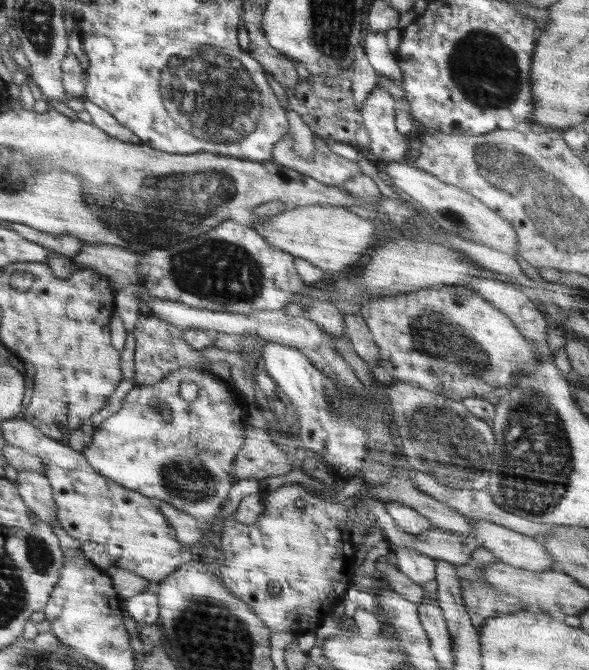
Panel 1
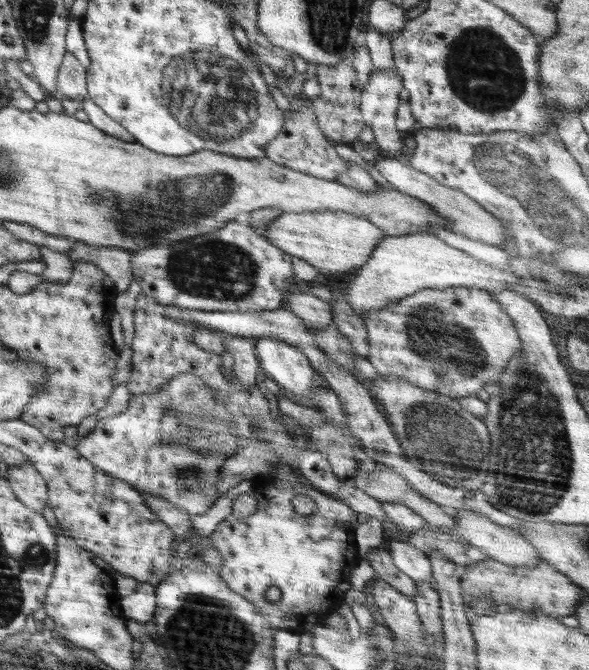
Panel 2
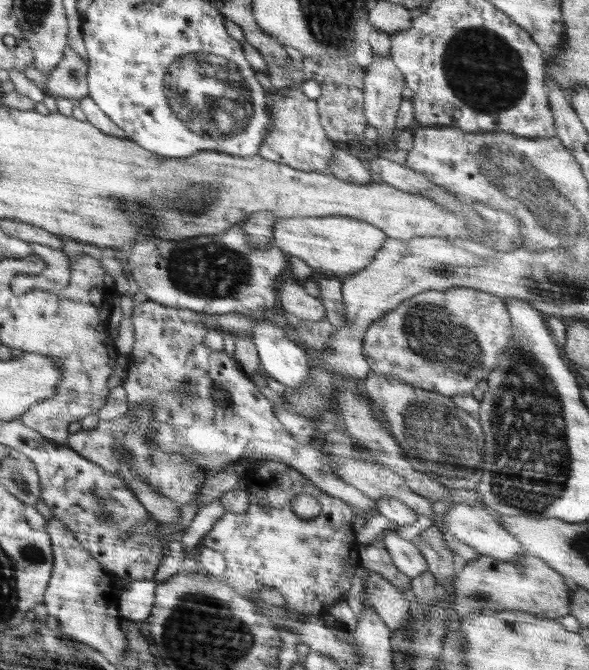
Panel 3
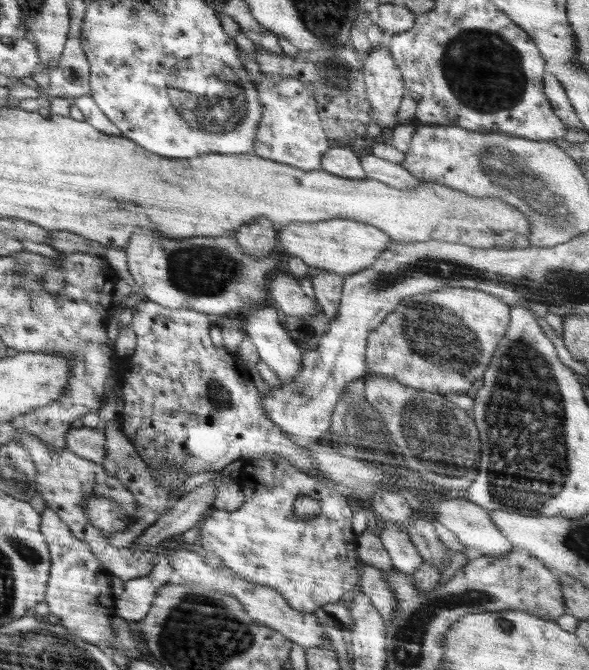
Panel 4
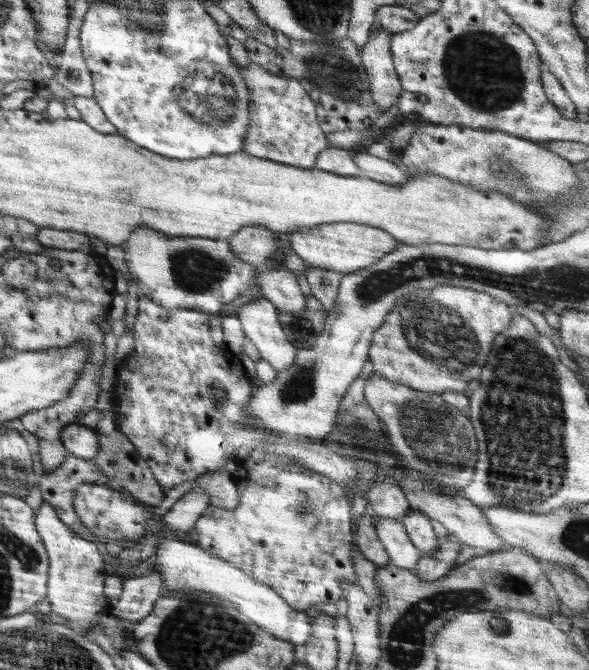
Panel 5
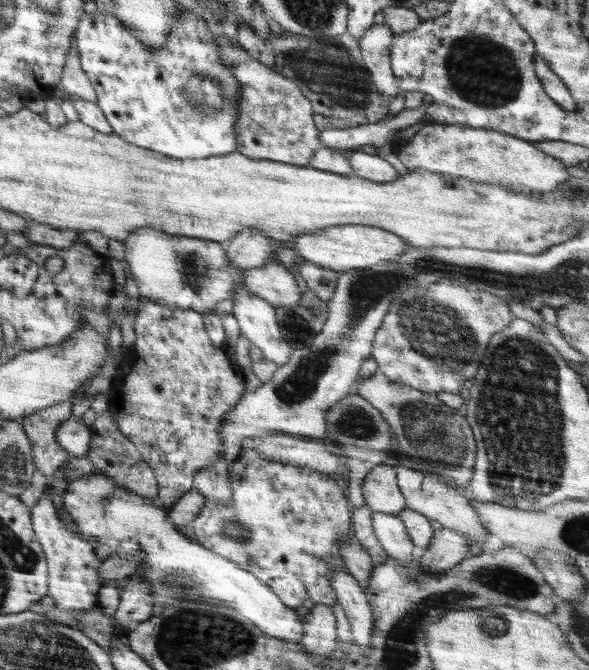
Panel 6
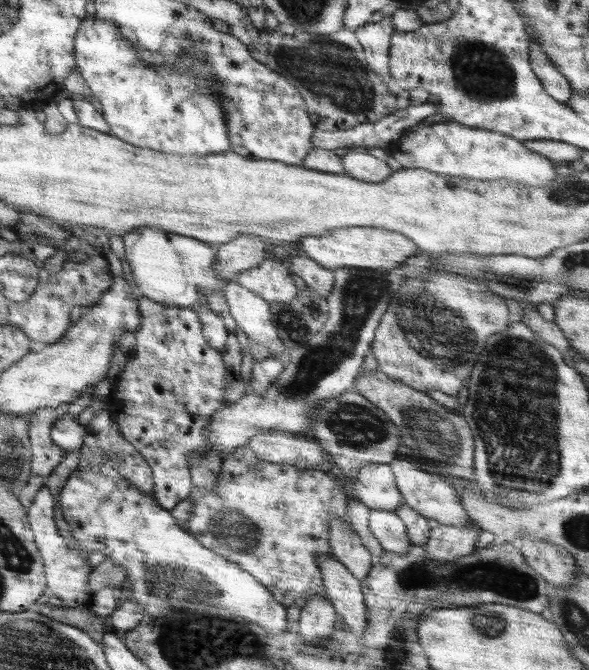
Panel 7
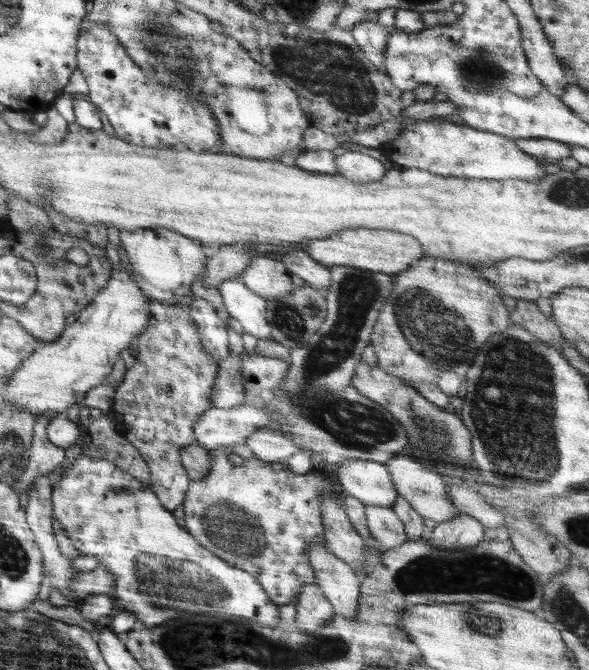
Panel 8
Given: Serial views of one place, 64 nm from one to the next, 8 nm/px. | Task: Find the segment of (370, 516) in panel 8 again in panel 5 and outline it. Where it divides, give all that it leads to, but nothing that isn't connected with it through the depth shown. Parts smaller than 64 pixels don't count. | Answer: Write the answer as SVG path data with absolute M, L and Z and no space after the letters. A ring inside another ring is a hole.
M374 516L373 526L391 563L406 572L413 572L421 552L412 545L401 521Z

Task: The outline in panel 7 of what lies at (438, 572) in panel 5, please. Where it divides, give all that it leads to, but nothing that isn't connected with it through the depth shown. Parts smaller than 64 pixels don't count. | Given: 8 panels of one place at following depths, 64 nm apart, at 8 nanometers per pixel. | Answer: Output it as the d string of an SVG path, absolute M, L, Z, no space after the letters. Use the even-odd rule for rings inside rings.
M439 524L431 528L429 540L424 546L426 556L432 562L444 564L475 552L475 543L479 538L480 528L476 524L468 526L450 526Z

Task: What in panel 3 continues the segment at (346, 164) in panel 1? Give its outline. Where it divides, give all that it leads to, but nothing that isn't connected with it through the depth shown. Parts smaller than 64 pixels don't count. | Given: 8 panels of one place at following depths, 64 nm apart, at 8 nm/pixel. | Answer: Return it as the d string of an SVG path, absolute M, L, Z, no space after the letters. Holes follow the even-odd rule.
M290 84L282 90L278 88L276 92L266 92L266 101L272 109L270 115L275 126L258 148L258 155L304 172L330 174L328 162L334 158L336 147L322 129L317 111L318 100L308 99L302 92L300 84Z

